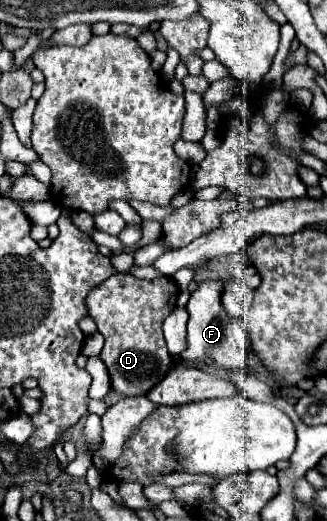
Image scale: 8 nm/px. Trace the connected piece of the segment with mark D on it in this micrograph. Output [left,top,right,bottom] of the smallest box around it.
[86,272,178,396]

